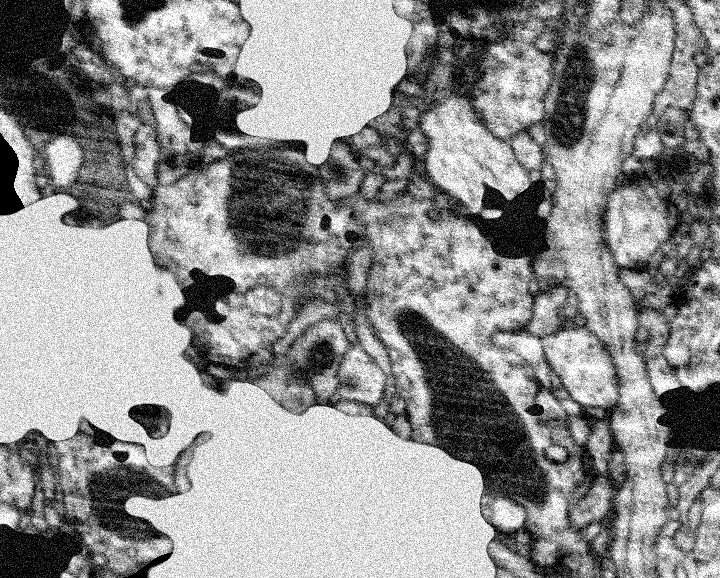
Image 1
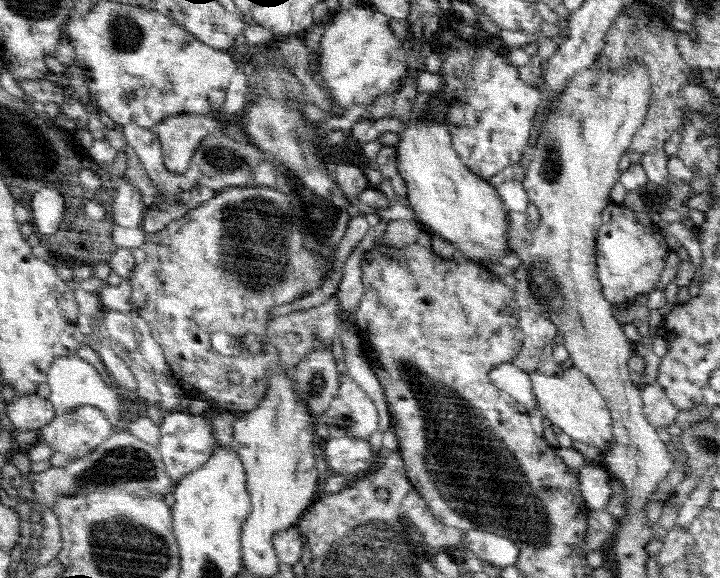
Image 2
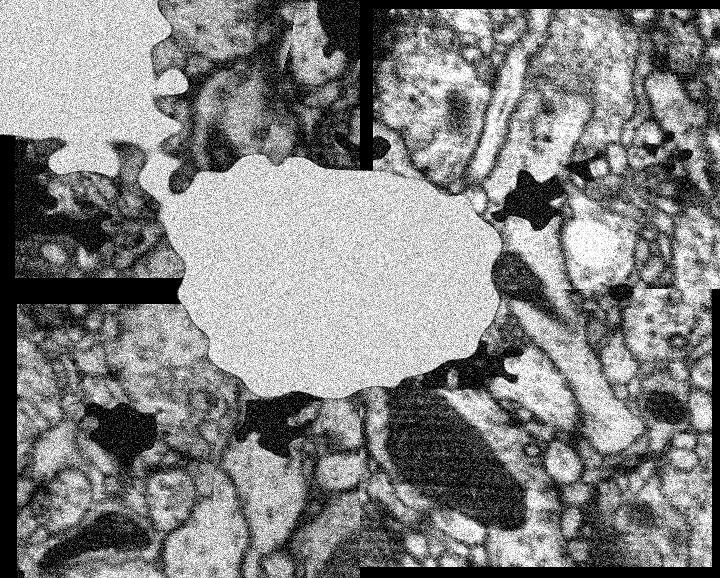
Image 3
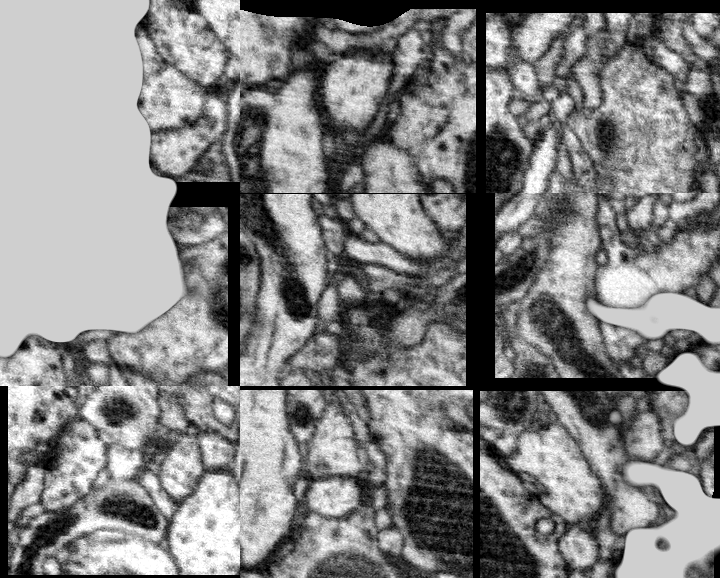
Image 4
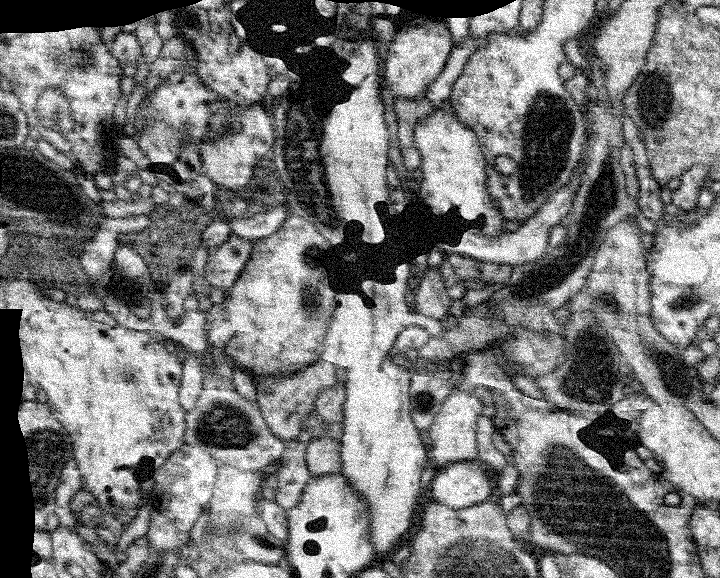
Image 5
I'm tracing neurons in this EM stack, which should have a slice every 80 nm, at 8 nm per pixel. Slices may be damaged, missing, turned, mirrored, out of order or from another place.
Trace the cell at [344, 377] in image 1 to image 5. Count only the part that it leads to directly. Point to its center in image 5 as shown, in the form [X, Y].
[453, 436]

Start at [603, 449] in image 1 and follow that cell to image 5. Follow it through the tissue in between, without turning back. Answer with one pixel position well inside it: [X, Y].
[710, 531]

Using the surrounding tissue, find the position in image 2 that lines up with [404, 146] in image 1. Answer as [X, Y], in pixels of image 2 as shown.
[388, 185]

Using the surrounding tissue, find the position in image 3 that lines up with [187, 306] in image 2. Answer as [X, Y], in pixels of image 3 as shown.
[158, 366]

